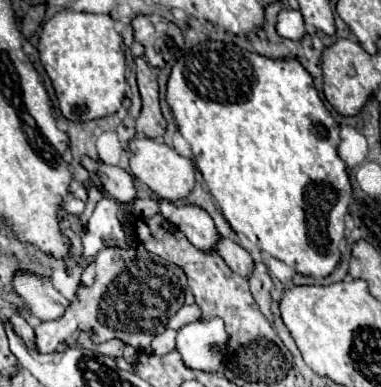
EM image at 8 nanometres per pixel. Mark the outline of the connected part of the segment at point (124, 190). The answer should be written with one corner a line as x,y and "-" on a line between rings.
83,158
83,166
89,172
95,172
101,176
101,184
103,190
107,192
107,196
111,196
113,200
117,200
119,204
133,204
137,190
133,186
133,176
117,166
107,166
107,164
99,164
93,162
91,158

